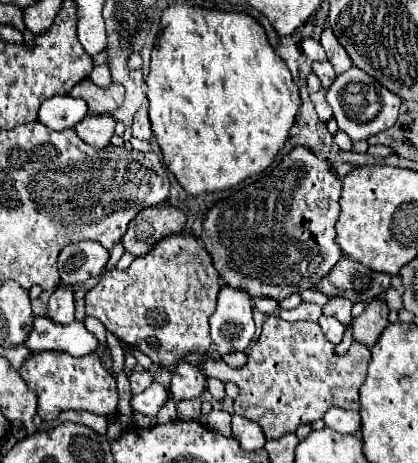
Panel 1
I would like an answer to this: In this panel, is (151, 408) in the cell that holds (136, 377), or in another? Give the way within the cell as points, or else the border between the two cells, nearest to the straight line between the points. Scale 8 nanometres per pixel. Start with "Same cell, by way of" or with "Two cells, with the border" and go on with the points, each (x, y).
Two cells, with the border (132, 395), (137, 395), (141, 392), (144, 392), (154, 382)

